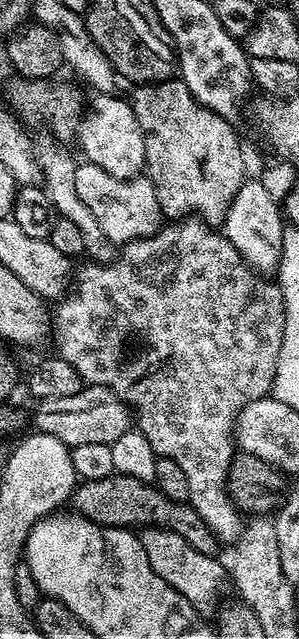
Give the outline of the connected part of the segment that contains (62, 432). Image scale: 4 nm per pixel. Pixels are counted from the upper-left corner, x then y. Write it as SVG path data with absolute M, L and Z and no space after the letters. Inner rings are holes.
M95 384L83 386L80 394L72 394L72 398L39 400L33 406L35 407L34 412L32 408L33 427L52 438L60 438L60 442L64 442L69 449L92 442L111 445L132 428L130 409L118 399L115 392Z

